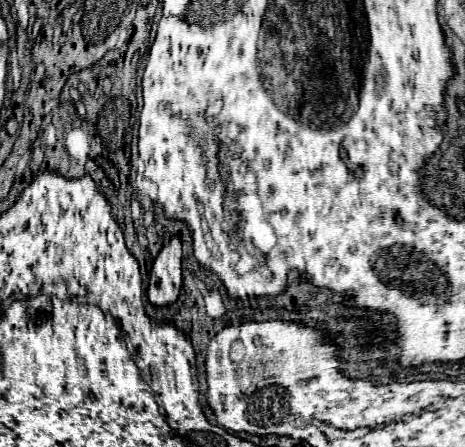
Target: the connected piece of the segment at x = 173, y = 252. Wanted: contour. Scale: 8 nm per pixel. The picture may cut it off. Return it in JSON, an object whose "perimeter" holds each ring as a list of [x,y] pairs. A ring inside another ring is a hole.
{"perimeter":[[[172,238],[168,246],[156,256],[150,280],[148,280],[148,300],[152,306],[170,306],[178,300],[182,288],[182,244],[180,238]]]}

